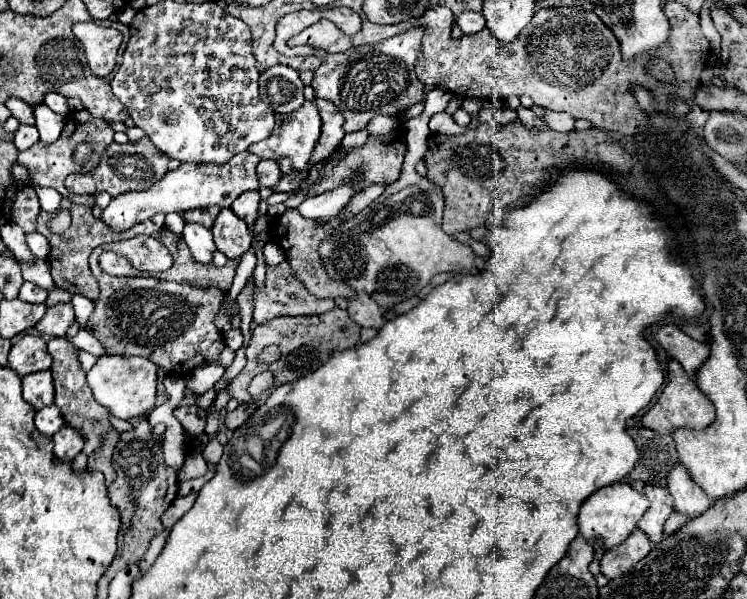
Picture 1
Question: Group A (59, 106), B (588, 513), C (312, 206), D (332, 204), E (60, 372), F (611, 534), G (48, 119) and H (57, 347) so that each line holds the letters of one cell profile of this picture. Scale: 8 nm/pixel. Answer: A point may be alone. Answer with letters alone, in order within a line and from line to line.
A
B F
C D
E H
G

